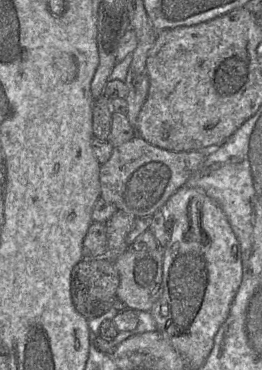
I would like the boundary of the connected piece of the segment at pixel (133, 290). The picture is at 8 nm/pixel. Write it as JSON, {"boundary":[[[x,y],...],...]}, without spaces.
{"boundary":[[[161,247],[154,250],[140,251],[129,248],[114,260],[120,277],[117,298],[129,309],[150,312],[159,300],[163,292],[163,258]]]}

